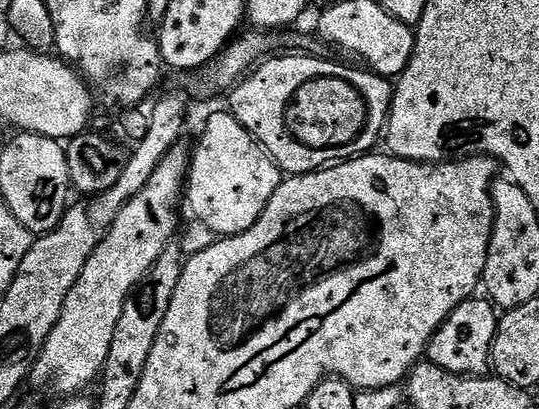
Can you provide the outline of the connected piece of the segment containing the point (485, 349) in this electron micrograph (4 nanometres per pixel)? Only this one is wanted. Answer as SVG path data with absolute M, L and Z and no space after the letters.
M469 298L457 305L457 309L453 309L453 313L449 313L447 320L439 326L427 347L426 358L454 375L486 376L492 370L491 346L498 324L497 308L490 299Z

